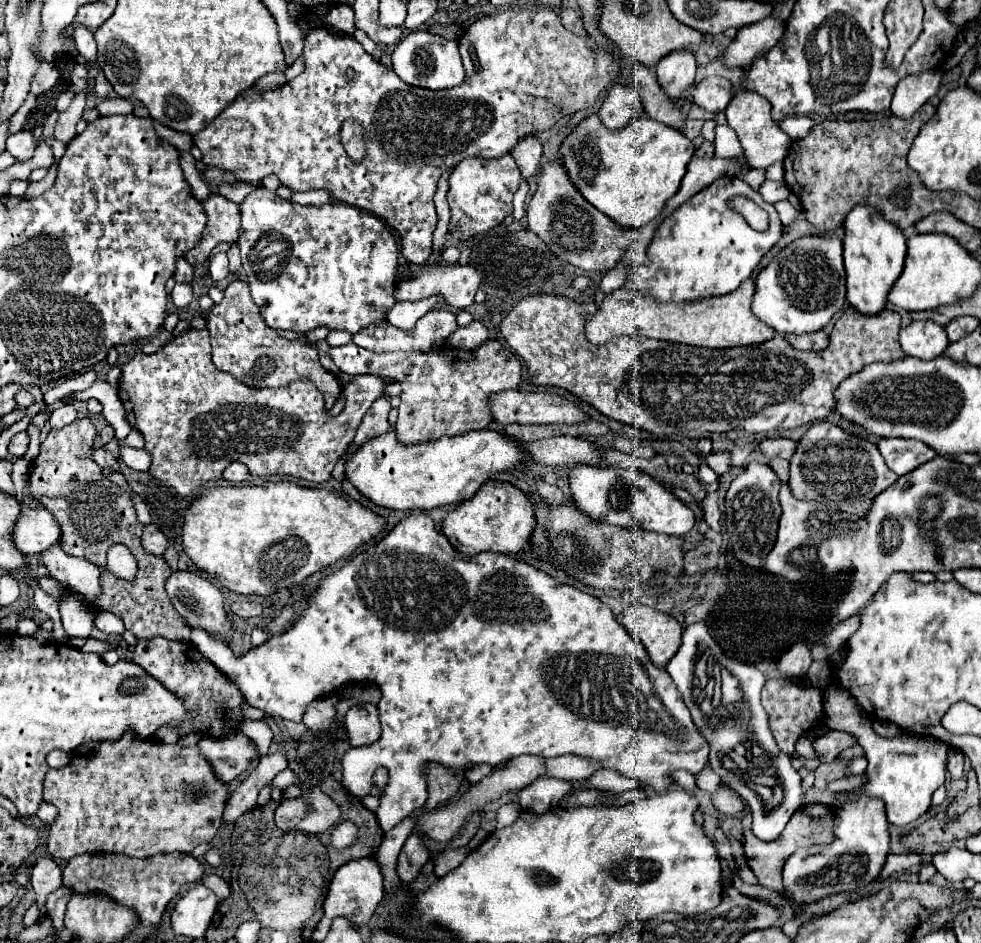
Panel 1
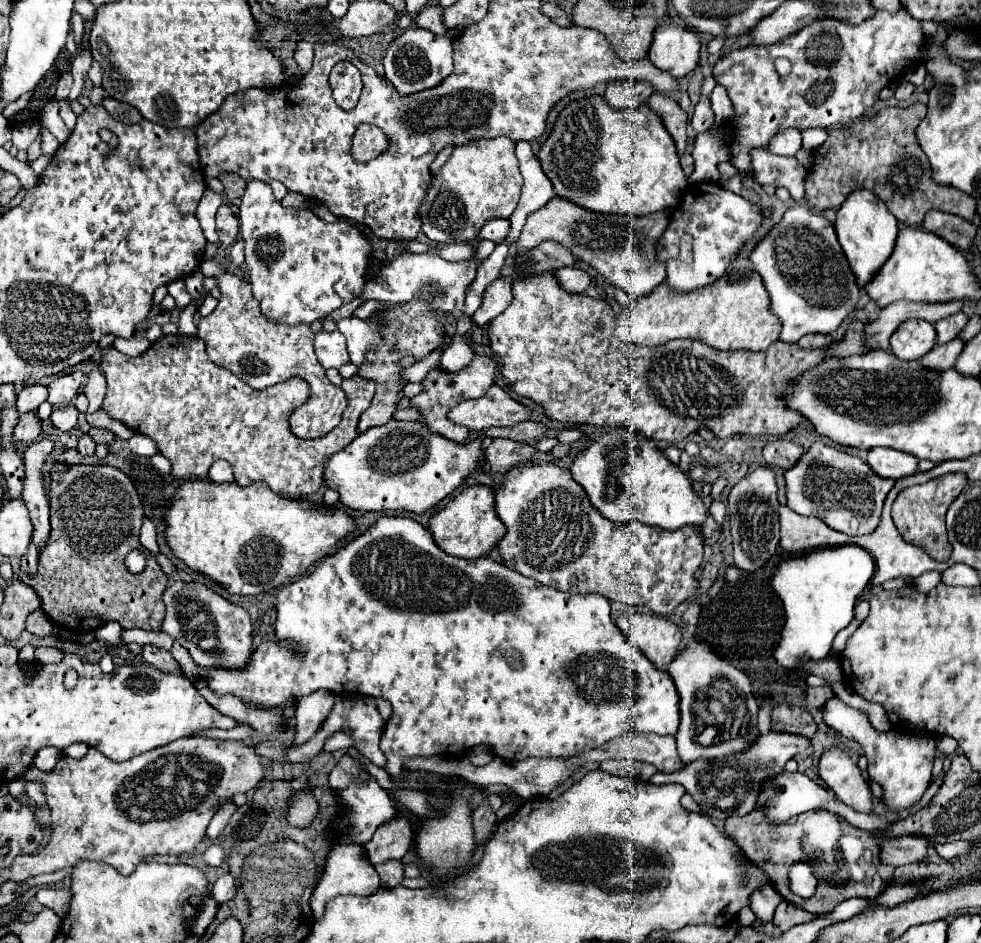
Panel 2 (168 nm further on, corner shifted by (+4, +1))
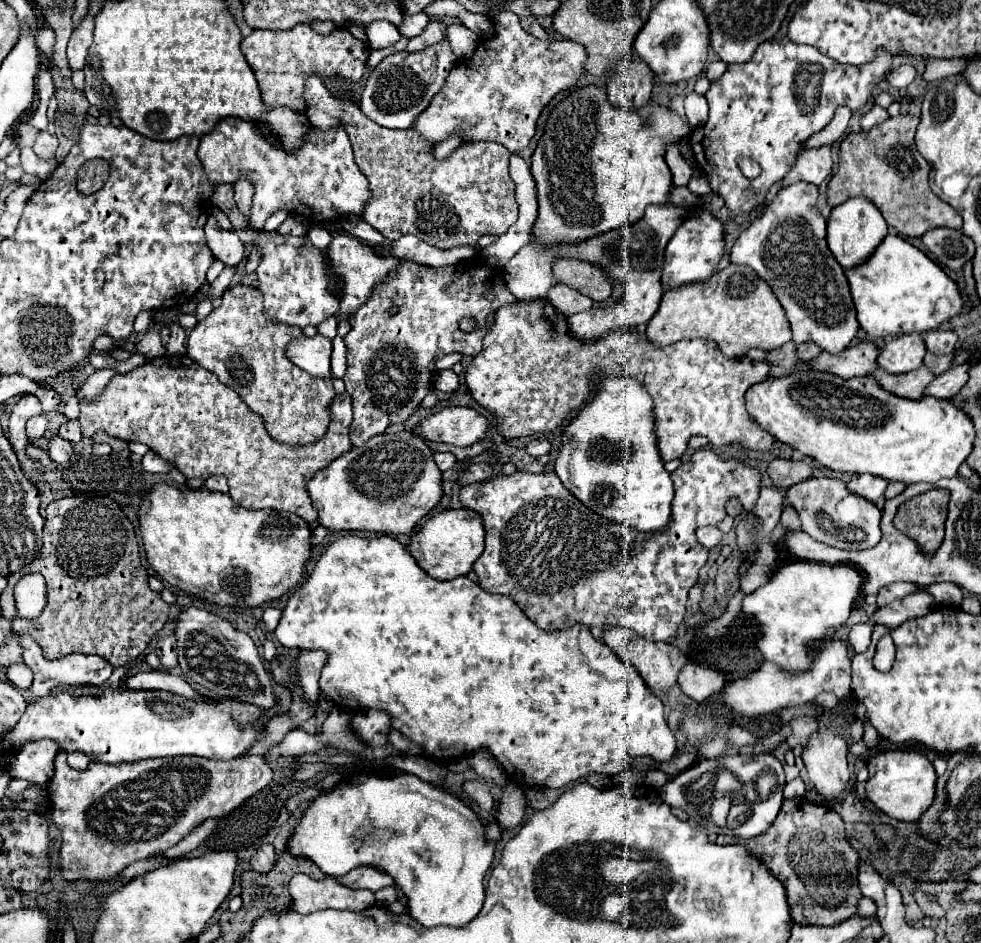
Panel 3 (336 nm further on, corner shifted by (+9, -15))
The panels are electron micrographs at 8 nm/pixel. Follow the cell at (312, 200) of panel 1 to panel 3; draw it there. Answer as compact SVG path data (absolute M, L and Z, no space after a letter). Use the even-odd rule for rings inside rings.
M319 227L310 228L307 232L307 237L312 244L315 244L315 248L319 248L319 252L326 250L332 239L331 234L327 230Z

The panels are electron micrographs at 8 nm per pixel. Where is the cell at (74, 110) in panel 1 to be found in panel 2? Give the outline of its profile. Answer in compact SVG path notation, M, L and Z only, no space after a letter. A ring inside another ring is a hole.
M84 50L82 54L78 54L72 62L72 76L74 76L74 84L72 84L72 90L70 90L70 96L66 98L68 104L72 104L74 100L78 100L78 96L84 92L84 84L86 84L86 76L88 76L88 70L90 70L90 64L92 64L92 56L88 50Z

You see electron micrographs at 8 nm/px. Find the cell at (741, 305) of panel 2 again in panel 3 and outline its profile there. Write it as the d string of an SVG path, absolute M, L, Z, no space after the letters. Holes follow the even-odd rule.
M729 264L703 284L687 284L663 294L657 314L647 324L647 338L653 344L669 346L681 338L713 338L725 356L739 358L751 348L773 350L791 340L783 306L771 288L751 268Z

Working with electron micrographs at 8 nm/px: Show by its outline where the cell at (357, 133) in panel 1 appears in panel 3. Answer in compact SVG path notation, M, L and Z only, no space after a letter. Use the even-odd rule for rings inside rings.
M311 76L305 84L305 98L307 98L307 118L311 126L319 130L329 130L343 126L351 146L353 156L369 182L371 200L363 210L363 220L379 230L387 240L397 240L405 234L413 234L423 242L437 246L437 248L453 248L457 244L477 244L477 240L485 234L501 236L507 232L509 226L517 220L517 202L515 202L515 184L509 178L509 152L501 144L495 142L463 142L457 150L453 150L445 160L437 160L433 154L433 144L423 140L413 128L409 130L389 130L373 120L369 120L353 102L337 100L329 94L325 84Z

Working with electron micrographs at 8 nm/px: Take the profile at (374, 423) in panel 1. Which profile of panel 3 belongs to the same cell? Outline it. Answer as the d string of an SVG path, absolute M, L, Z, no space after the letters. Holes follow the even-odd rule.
M403 258L403 268L387 276L387 284L383 284L383 288L379 288L379 292L375 292L375 296L371 296L371 300L363 304L359 312L355 312L355 316L349 316L351 332L343 338L347 346L347 372L343 382L353 398L353 422L349 432L351 444L363 446L371 436L383 434L389 424L405 422L409 416L413 416L421 400L433 388L433 376L437 372L435 362L451 352L476 356L477 352L481 352L483 338L489 330L487 318L497 308L511 302L515 302L515 296L511 296L511 292L507 292L507 284L503 284L503 268L491 268L483 258L473 258L441 268ZM391 304L397 306L395 314L389 314ZM463 316L477 318L479 328L475 332L463 334L459 330L459 320Z

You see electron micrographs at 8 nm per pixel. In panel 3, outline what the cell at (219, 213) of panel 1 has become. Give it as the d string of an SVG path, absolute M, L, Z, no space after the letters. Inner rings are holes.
M209 216L207 224L205 224L205 236L207 236L207 244L213 252L213 256L217 256L217 260L221 260L223 264L237 266L243 260L245 246L239 240L239 236L235 232L227 232L227 230L219 228L219 224L213 216Z

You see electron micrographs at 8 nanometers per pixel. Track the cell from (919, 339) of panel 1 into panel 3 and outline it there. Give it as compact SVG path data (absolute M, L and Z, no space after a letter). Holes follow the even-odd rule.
M919 334L897 336L885 344L885 348L877 356L877 364L889 374L905 374L913 372L923 364L925 344Z

